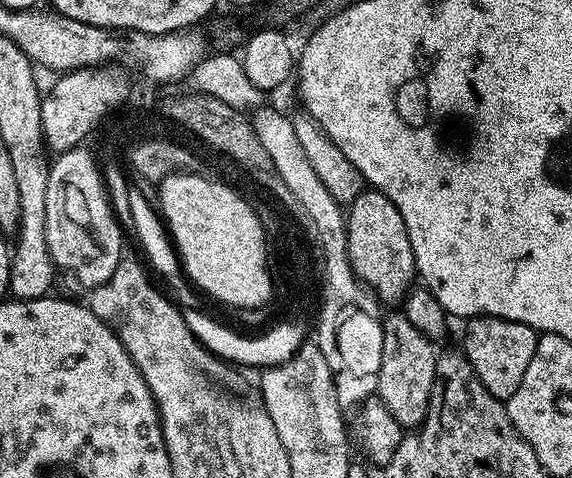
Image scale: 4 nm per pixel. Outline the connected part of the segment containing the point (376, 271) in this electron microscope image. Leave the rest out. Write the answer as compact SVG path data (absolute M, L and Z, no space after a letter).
M365 189L363 193L358 197L358 201L354 201L346 211L346 226L348 228L348 260L352 262L352 267L355 269L356 274L372 288L377 300L381 304L387 305L387 303L399 304L401 300L407 296L410 288L413 286L414 280L417 278L416 274L416 262L414 261L414 249L410 249L410 237L406 233L406 221L402 221L402 213L398 213L398 209L394 205L394 201L390 201L380 191L374 191L371 189Z

